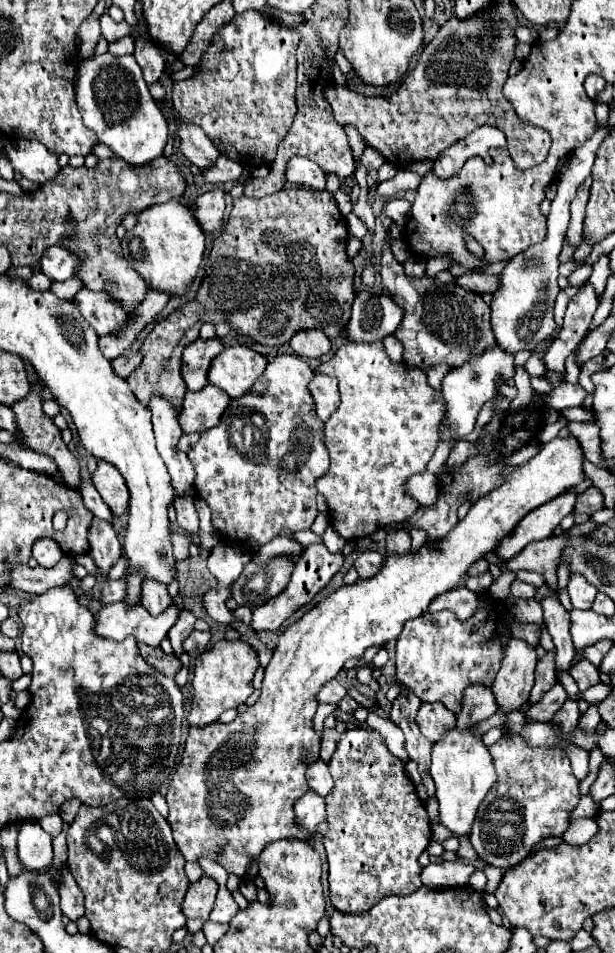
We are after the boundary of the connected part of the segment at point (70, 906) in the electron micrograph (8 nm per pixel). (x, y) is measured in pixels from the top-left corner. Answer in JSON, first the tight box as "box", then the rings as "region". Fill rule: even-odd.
{"box":[60,867,84,921],"region":[[[62,867],[62,885],[60,885],[60,897],[62,897],[62,913],[70,921],[78,921],[84,915],[84,895],[80,887],[76,885],[70,869]]]}

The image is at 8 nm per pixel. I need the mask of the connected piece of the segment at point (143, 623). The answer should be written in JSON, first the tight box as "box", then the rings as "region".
{"box":[94,601,180,647],"region":[[[122,601],[102,607],[96,613],[94,633],[114,641],[122,641],[126,635],[134,635],[138,643],[148,647],[158,647],[160,641],[168,635],[168,629],[176,623],[180,611],[176,605],[166,609],[162,615],[152,617],[144,607],[126,609]]]}

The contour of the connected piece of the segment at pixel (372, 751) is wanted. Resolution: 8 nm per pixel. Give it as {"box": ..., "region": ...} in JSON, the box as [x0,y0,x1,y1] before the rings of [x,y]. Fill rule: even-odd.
{"box":[322,727,432,913],"region":[[[356,727],[340,736],[328,765],[334,779],[334,789],[326,797],[328,831],[322,837],[322,843],[328,857],[332,907],[342,913],[362,913],[372,909],[380,899],[388,895],[410,895],[420,889],[422,867],[418,863],[418,857],[428,847],[432,831],[428,813],[414,793],[410,777],[404,773],[404,763],[388,753],[388,747],[384,745],[380,733]]]}

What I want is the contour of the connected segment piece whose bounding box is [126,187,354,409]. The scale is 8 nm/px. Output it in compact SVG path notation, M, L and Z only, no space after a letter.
M290 187L262 199L234 199L228 223L208 255L204 267L206 275L196 299L174 311L168 319L156 323L152 333L142 341L140 353L144 353L144 361L126 379L136 399L148 405L150 397L162 395L174 407L182 407L182 399L186 395L184 379L180 375L182 351L188 343L198 339L198 331L204 323L228 323L236 333L270 347L286 345L290 337L302 329L320 329L330 339L340 335L340 331L348 325L350 307L354 301L354 265L346 255L346 245L348 225L328 191Z

